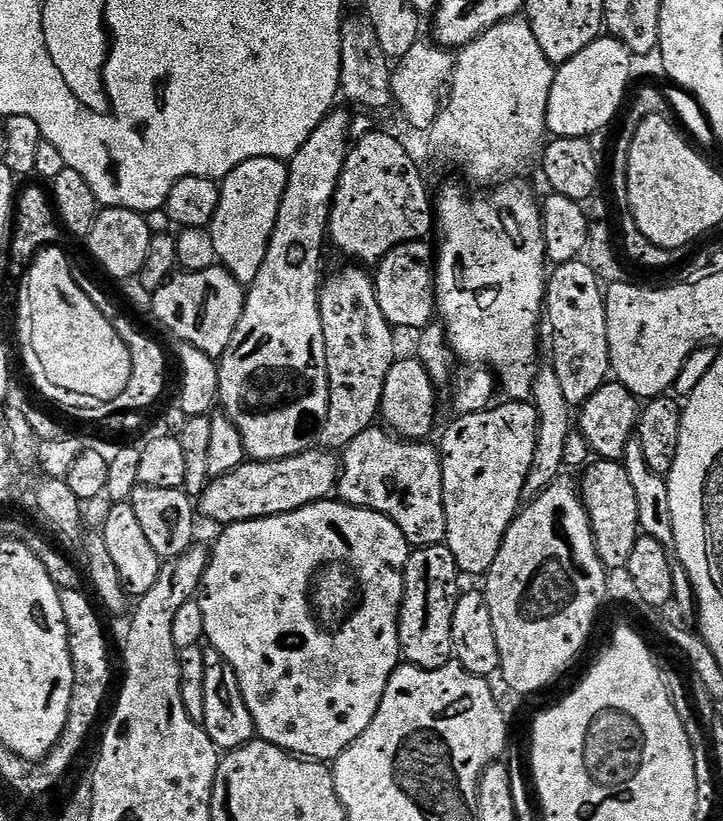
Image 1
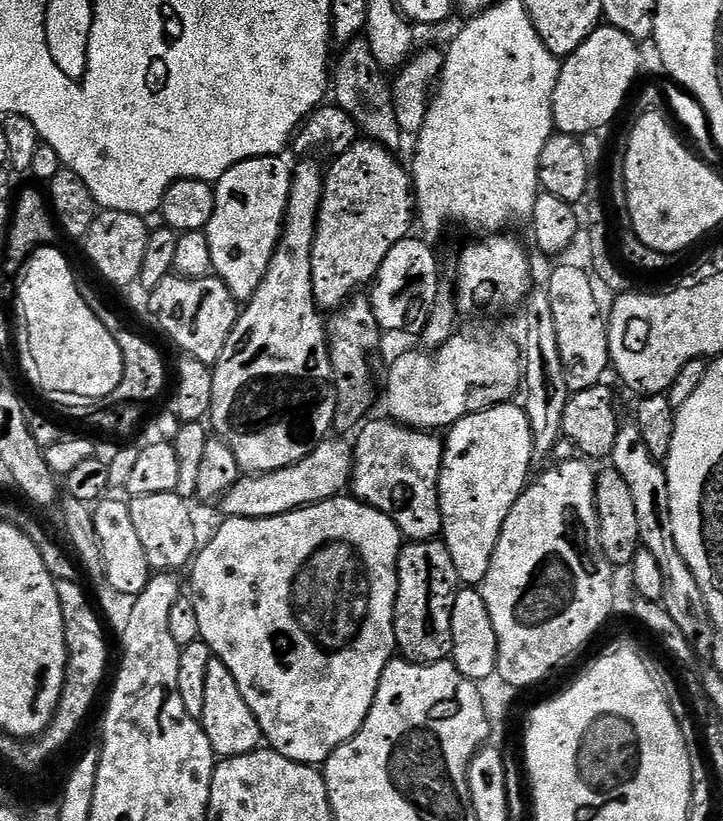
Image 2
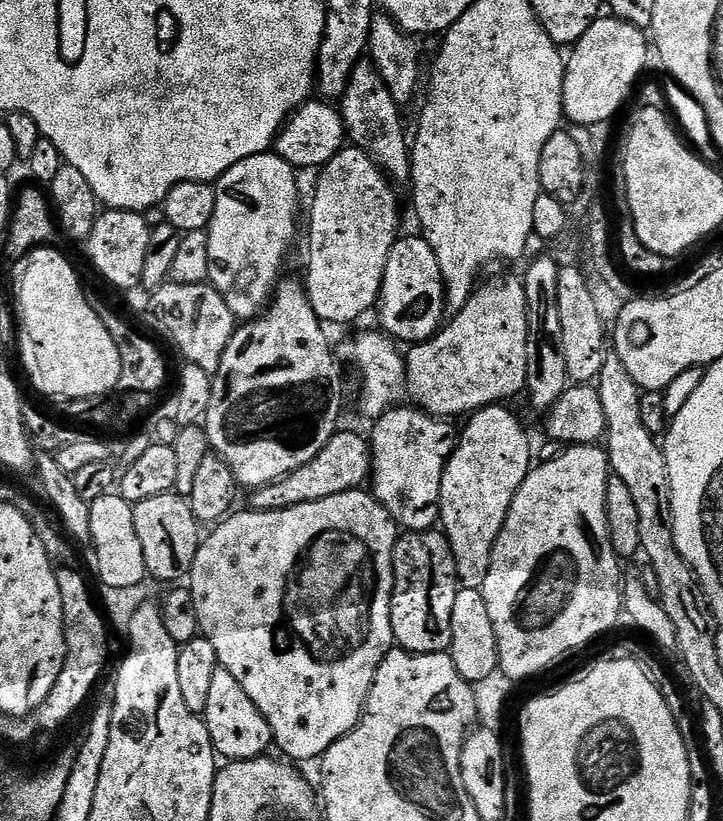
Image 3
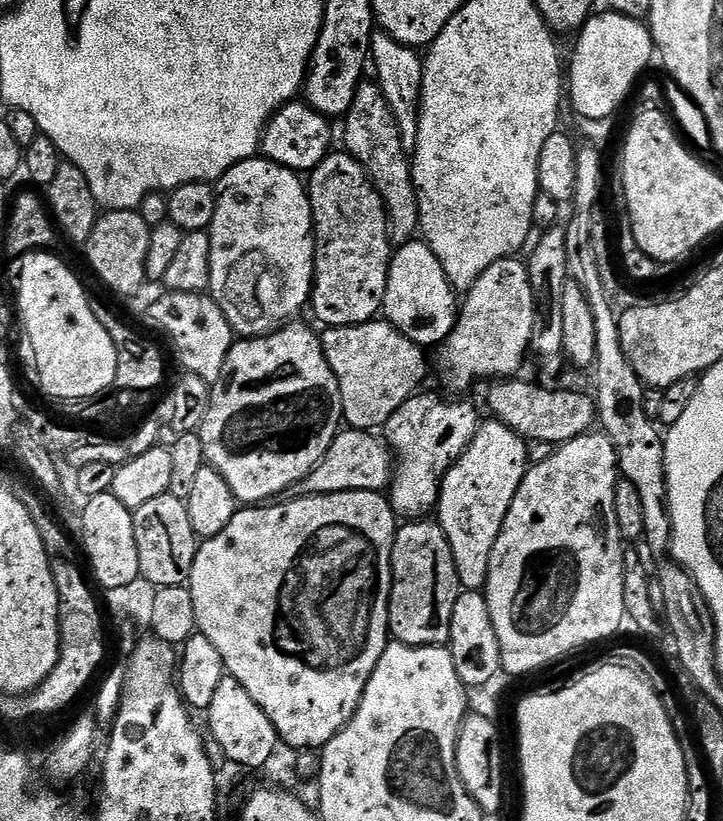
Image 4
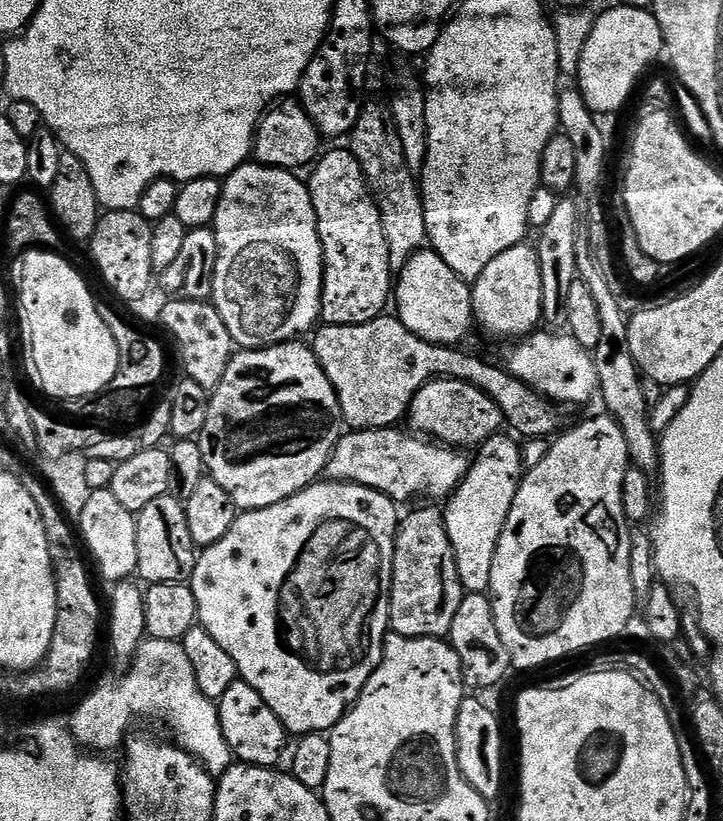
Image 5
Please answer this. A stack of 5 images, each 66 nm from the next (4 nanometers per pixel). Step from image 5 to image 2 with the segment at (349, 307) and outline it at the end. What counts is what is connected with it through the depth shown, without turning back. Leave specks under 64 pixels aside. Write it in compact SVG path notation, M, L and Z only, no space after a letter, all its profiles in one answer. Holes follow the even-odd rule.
M367 138L357 139L346 151L335 157L332 169L324 176L324 193L316 223L316 237L312 247L312 285L316 307L320 310L335 310L347 304L363 286L371 285L382 266L382 258L398 246L398 242L409 239L408 232L414 228L416 193L412 187L409 169L395 160L393 153L384 145Z

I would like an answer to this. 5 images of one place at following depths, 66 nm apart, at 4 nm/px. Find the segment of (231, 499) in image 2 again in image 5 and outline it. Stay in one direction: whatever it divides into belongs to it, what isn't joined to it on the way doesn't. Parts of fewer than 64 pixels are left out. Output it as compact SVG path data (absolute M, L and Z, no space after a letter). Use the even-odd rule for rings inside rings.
M393 426L345 431L328 460L327 479L366 486L370 490L386 494L400 506L415 496L429 496L432 499L429 501L432 502L447 501L467 477L469 457L464 457L467 455L463 451L441 446L431 439L407 431L399 432L400 430Z

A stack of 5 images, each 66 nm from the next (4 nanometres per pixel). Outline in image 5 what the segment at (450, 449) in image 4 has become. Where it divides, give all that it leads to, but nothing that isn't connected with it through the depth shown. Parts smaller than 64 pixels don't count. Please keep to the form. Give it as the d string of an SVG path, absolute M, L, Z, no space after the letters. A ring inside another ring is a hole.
M437 378L424 384L408 407L406 424L413 433L431 438L453 450L479 449L491 436L497 435L505 427L502 410L478 386L466 380Z

